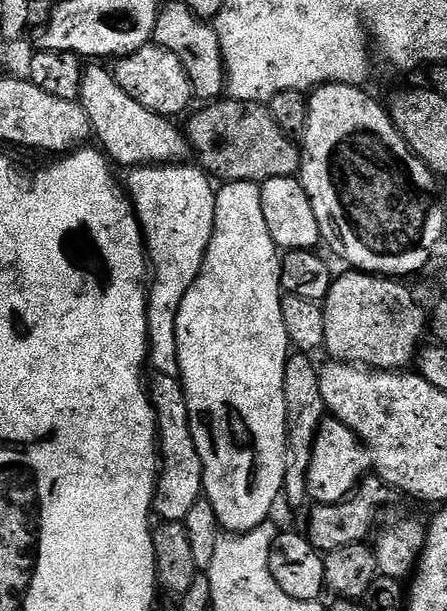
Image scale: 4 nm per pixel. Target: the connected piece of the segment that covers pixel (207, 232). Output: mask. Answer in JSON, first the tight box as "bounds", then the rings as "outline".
{"bounds":[123,164,217,378],"outline":[[[150,164],[147,166],[135,166],[126,174],[129,175],[127,175],[126,178],[123,178],[123,186],[135,207],[137,220],[141,223],[141,233],[145,236],[147,266],[151,271],[151,281],[147,286],[147,301],[145,304],[147,332],[149,333],[149,357],[147,362],[150,367],[154,366],[154,371],[156,371],[157,374],[176,378],[181,373],[181,369],[179,368],[179,352],[177,351],[177,337],[175,336],[175,324],[177,323],[177,317],[179,316],[179,304],[183,304],[183,296],[187,292],[187,288],[189,288],[197,278],[197,274],[201,270],[201,265],[205,259],[205,253],[207,252],[209,241],[213,235],[213,229],[215,228],[215,200],[217,199],[217,190],[215,189],[215,186],[212,186],[214,183],[211,181],[210,175],[206,174],[204,170],[193,164]]]}

